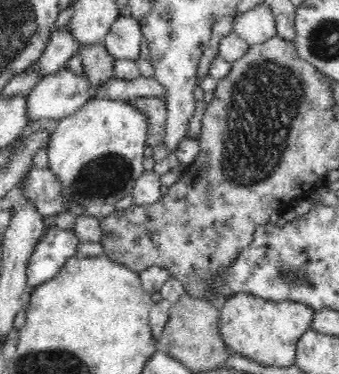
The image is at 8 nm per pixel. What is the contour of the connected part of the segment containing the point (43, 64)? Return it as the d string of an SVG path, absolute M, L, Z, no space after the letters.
M69 25L62 29L53 29L44 54L32 68L37 71L37 76L41 79L52 73L58 73L60 69L67 67L67 61L79 52L80 47Z

